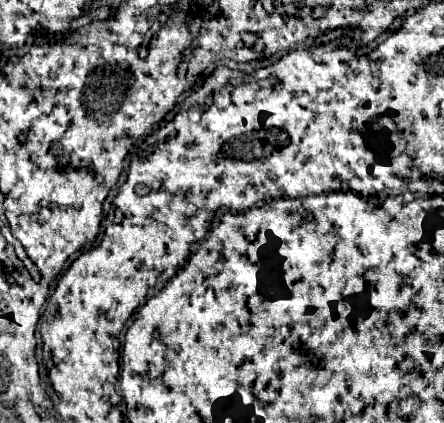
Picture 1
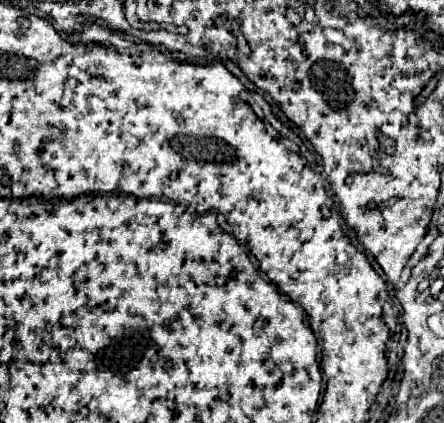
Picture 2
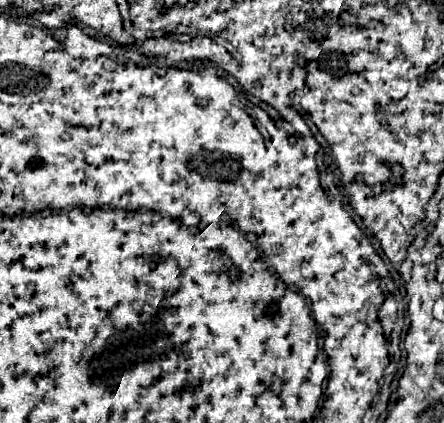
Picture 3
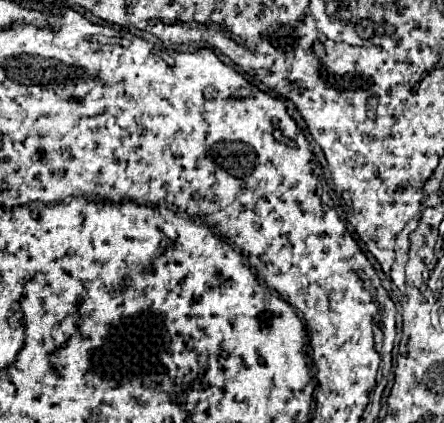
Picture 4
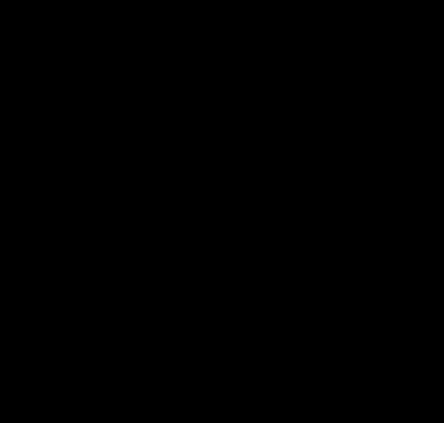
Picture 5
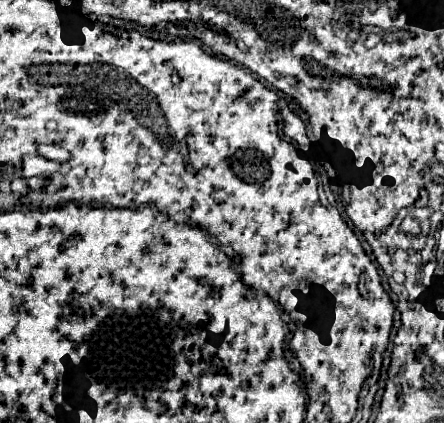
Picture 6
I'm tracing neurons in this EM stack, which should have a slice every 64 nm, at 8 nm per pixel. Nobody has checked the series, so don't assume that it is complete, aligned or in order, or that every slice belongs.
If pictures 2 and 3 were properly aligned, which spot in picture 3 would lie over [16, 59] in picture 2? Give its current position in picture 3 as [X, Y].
[10, 70]

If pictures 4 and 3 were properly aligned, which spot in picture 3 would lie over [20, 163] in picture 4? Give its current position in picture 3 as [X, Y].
[14, 174]

